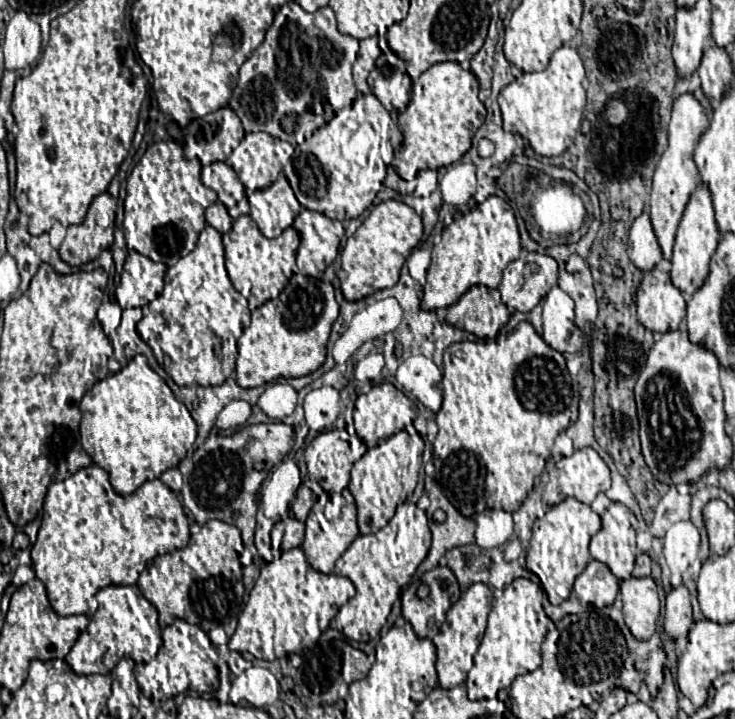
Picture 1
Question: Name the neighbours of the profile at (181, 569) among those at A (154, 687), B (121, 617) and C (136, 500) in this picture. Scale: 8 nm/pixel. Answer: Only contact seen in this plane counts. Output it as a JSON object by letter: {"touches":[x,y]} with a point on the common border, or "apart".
{"A":{"touches":[186,622]},"B":{"touches":[151,603]},"C":{"touches":[162,555]}}

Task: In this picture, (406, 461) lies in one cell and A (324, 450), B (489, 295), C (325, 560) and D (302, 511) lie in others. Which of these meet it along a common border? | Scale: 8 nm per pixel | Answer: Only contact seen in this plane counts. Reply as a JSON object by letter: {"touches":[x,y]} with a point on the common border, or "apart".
{"A":{"touches":[349,474]},"B":"apart","C":{"touches":[356,509]},"D":"apart"}

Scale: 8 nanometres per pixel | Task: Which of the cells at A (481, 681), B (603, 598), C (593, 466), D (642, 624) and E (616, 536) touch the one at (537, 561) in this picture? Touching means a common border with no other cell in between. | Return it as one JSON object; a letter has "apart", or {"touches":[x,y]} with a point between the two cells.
{"A":{"touches":[542,589]},"B":{"touches":[578,575]},"C":{"touches":[574,498]},"D":"apart","E":{"touches":[593,536]}}

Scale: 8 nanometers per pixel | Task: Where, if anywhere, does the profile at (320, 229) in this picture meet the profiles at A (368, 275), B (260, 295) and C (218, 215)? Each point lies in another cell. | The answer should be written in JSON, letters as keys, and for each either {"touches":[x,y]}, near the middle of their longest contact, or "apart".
{"A":{"touches":[340,248]},"B":{"touches":[297,248]},"C":"apart"}

